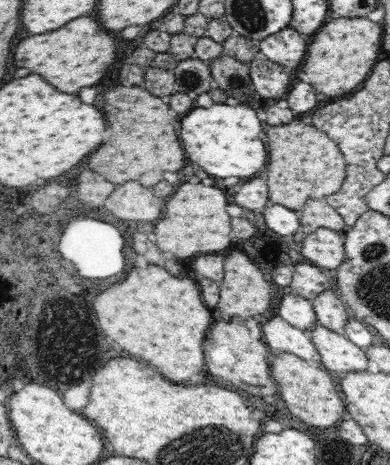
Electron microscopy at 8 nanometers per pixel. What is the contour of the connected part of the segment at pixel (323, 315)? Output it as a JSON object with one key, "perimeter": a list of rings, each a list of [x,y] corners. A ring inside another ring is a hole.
{"perimeter":[[[330,289],[320,292],[312,301],[317,322],[344,335],[344,326],[350,314],[341,298]]]}

